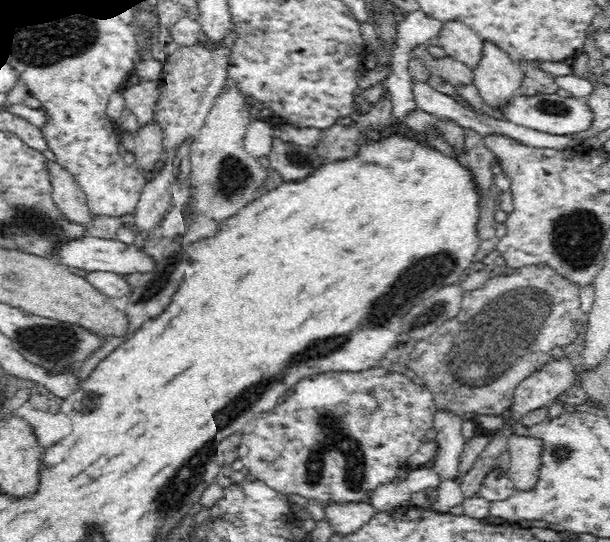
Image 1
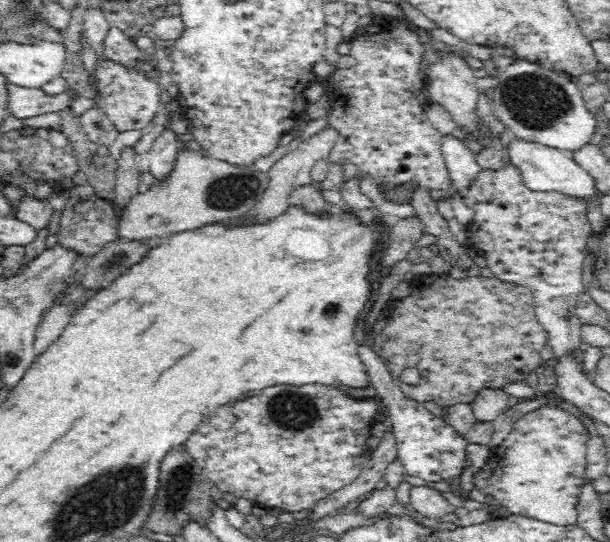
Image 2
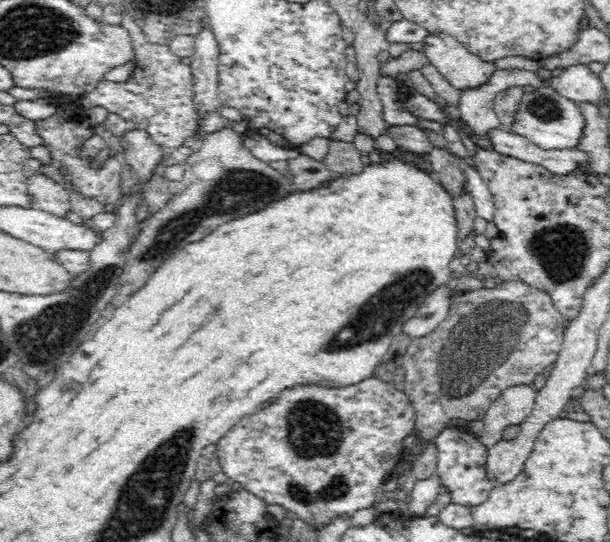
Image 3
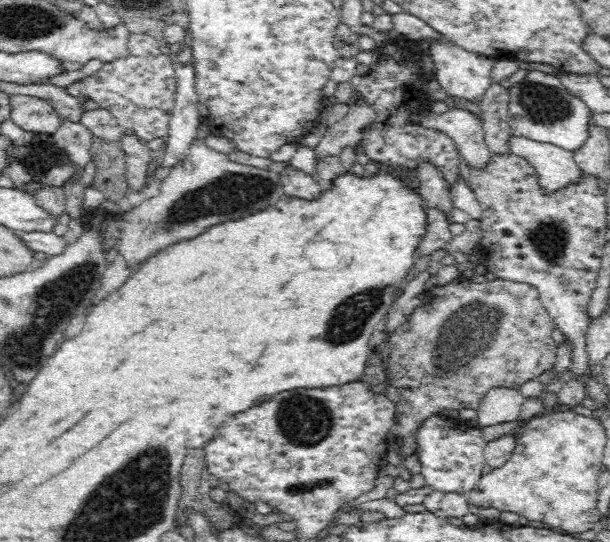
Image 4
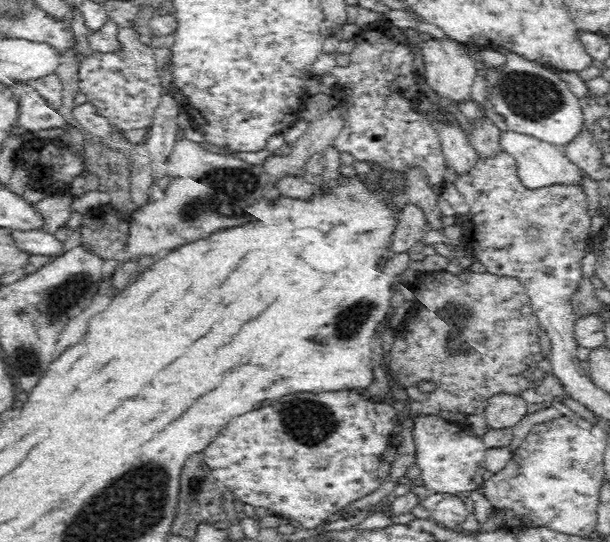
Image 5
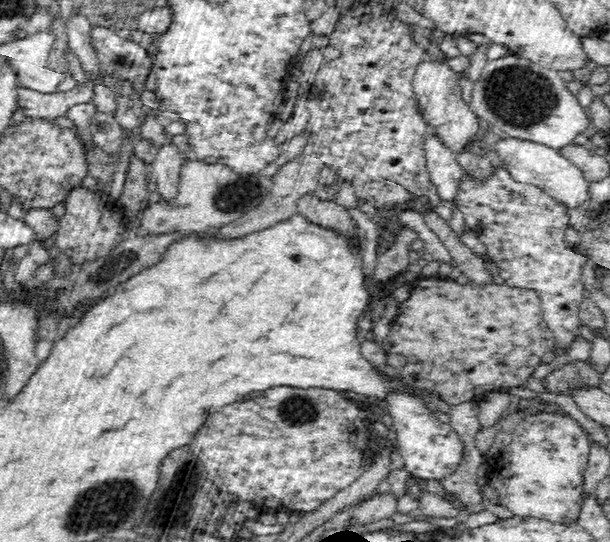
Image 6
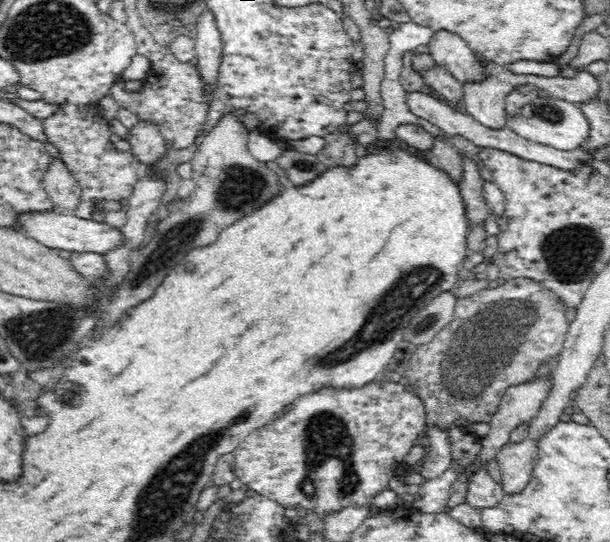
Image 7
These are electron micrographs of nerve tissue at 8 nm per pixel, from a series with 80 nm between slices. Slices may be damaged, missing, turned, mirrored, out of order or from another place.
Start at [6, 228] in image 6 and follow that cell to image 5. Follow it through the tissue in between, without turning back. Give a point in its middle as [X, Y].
[32, 242]

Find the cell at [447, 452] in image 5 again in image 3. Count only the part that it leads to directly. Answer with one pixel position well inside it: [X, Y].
[461, 462]

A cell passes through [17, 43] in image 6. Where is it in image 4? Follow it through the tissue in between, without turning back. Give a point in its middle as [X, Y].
[34, 67]

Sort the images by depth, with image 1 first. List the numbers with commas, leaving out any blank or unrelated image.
1, 7, 3, 4, 5, 2, 6

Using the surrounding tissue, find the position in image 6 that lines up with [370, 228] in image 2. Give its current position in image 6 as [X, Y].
[381, 232]

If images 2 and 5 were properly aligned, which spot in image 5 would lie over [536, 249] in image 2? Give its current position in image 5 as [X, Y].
[527, 243]

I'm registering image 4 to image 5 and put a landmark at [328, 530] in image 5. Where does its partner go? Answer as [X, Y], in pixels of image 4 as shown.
[319, 524]

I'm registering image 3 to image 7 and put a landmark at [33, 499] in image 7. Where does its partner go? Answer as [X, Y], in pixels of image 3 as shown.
[33, 491]

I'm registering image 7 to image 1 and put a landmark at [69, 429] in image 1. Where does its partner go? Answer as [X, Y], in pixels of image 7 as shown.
[61, 424]

